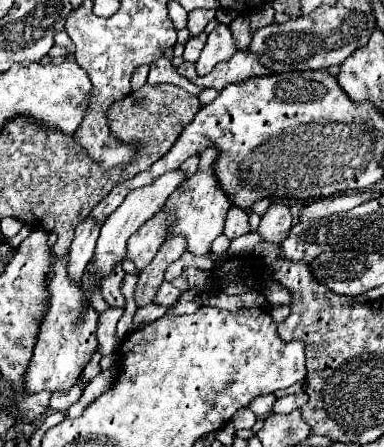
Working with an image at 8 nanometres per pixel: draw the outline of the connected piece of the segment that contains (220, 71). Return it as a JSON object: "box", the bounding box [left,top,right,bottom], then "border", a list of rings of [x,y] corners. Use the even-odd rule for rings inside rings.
{"box":[177,50,269,90],"border":[[[243,50],[235,52],[229,62],[217,64],[213,68],[213,72],[209,72],[205,76],[199,76],[197,70],[195,70],[195,64],[191,64],[191,62],[183,62],[177,70],[189,82],[193,82],[201,88],[215,88],[215,90],[223,90],[231,82],[239,82],[239,80],[247,80],[247,78],[253,78],[253,76],[267,76],[269,74],[267,68],[263,68],[259,64],[259,60],[255,60],[255,56],[249,56]]]}

